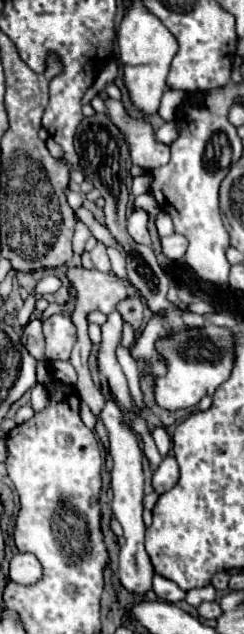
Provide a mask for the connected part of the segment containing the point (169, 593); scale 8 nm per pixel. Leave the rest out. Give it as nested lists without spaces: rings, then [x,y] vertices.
[[[159,574],[153,576],[153,592],[157,594],[159,600],[165,600],[165,602],[171,602],[171,604],[185,598],[185,592],[179,586],[175,586],[175,582],[171,582],[171,580],[167,580]]]

